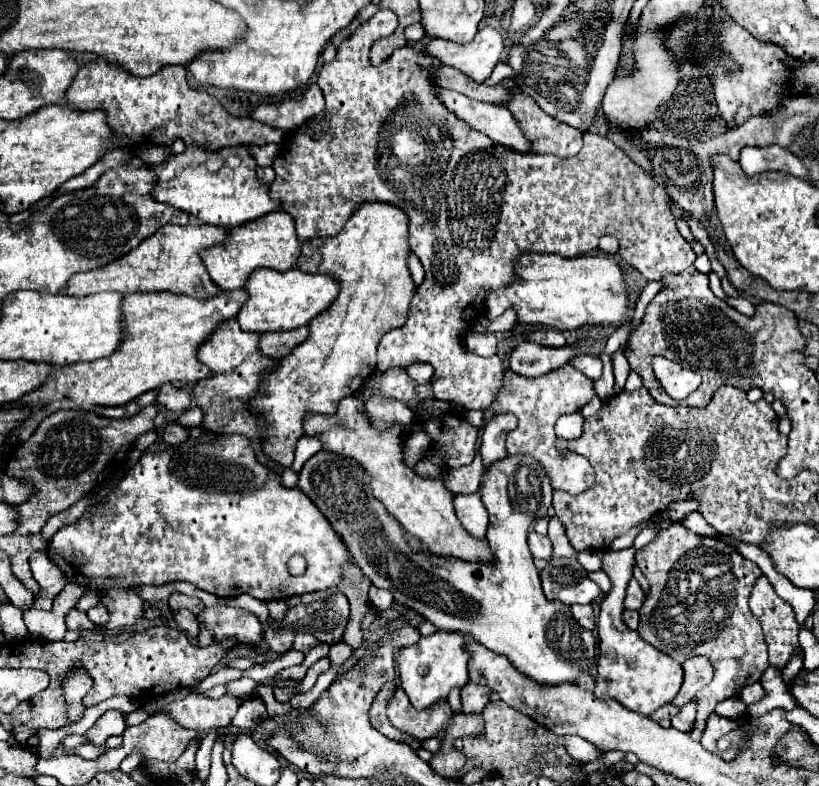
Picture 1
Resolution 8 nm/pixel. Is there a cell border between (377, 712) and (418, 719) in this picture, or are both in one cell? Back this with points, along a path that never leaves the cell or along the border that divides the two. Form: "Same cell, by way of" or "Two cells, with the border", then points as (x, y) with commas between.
Two cells, with the border (396, 688), (386, 707), (388, 719), (397, 730), (413, 736), (413, 738), (421, 742)

